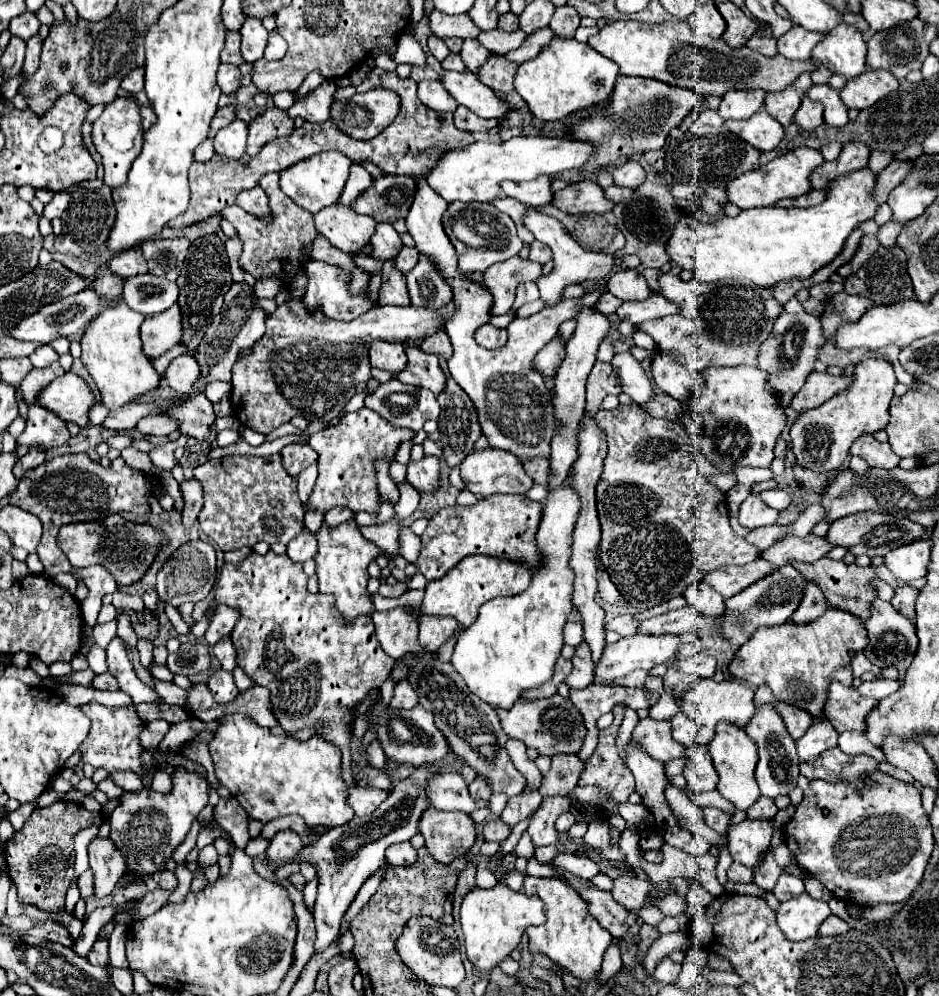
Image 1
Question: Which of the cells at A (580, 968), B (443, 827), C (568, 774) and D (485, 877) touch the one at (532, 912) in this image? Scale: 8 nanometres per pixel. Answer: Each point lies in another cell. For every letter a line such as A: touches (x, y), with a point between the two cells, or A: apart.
A: touches (543, 908)
B: apart
C: apart
D: touches (488, 888)

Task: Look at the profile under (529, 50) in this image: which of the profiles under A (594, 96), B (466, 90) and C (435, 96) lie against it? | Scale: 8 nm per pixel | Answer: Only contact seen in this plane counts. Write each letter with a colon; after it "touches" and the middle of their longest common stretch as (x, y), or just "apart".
A: touches (539, 52)
B: apart
C: apart

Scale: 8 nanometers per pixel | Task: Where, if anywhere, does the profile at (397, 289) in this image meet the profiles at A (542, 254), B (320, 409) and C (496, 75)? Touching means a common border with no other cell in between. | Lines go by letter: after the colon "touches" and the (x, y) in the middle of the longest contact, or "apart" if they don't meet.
A: apart
B: touches (392, 305)
C: apart

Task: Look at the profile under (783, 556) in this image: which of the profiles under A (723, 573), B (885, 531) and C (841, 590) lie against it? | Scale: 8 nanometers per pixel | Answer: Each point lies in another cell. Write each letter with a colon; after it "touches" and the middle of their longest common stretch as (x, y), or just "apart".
A: touches (768, 562)
B: touches (828, 541)
C: touches (807, 562)

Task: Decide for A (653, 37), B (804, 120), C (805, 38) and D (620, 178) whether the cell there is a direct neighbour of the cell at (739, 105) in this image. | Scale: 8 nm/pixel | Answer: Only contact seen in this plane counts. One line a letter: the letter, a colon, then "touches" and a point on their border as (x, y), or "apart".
A: touches (744, 89)
B: apart
C: apart
D: apart

